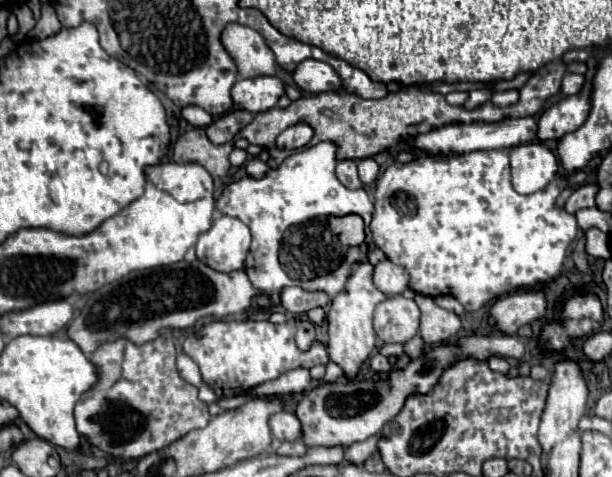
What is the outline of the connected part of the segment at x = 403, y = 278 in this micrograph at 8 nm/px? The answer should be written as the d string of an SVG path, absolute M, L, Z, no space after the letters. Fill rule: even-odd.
M384 260L376 264L374 268L374 284L380 292L392 296L392 294L402 294L408 288L408 272L402 266L392 264L390 260Z

